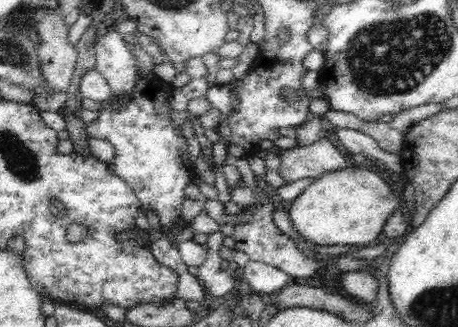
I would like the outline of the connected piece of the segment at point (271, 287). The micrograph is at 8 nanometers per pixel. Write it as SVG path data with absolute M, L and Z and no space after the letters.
M257 261L247 263L244 278L255 294L263 293L263 295L281 291L283 287L288 286L287 283L291 280L291 277L283 270Z

